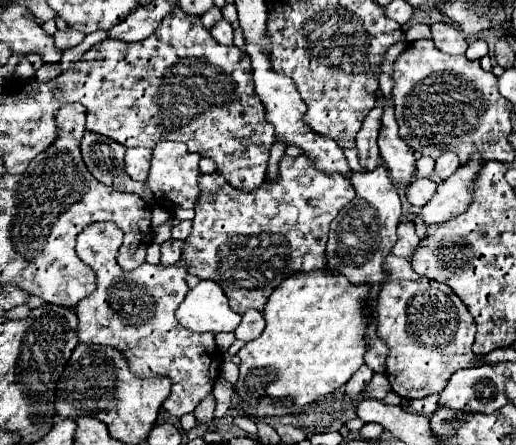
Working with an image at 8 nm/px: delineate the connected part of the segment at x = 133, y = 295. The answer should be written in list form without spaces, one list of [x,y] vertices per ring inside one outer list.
[[[94,223],[78,235],[76,253],[96,273],[96,291],[92,291],[88,297],[80,299],[76,305],[78,339],[82,343],[98,343],[98,345],[110,345],[110,347],[120,349],[126,355],[130,369],[138,377],[154,375],[154,373],[170,377],[172,393],[168,395],[168,399],[162,405],[170,415],[182,417],[184,413],[192,413],[196,409],[196,405],[206,397],[206,393],[212,393],[214,381],[220,375],[222,351],[216,345],[214,333],[192,333],[192,331],[184,329],[176,319],[176,309],[188,293],[186,263],[182,259],[168,267],[164,267],[160,263],[158,265],[144,263],[134,271],[124,271],[116,263],[116,256],[123,243],[123,238],[122,230],[114,227],[114,223]]]

